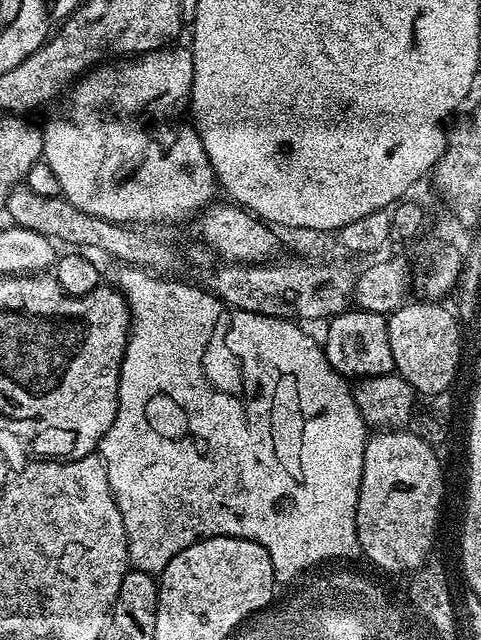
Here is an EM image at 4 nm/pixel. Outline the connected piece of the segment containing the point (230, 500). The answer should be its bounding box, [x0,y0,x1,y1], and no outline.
[99,267,367,578]

